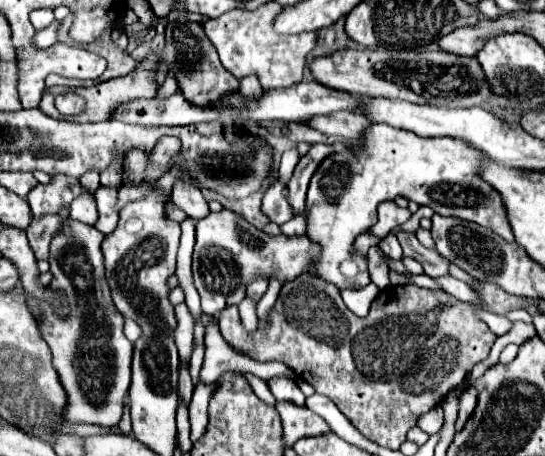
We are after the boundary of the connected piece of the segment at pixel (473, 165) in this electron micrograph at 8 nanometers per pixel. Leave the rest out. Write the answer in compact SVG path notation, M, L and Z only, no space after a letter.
M383 123L369 125L363 131L359 151L345 147L343 151L329 155L311 177L307 191L307 237L323 247L313 273L331 281L339 289L363 289L369 285L367 259L351 255L353 241L377 221L377 205L393 201L397 195L419 205L429 205L443 217L467 219L493 229L499 237L511 243L513 233L501 199L497 191L477 175L483 161L485 155L451 137L425 139Z

